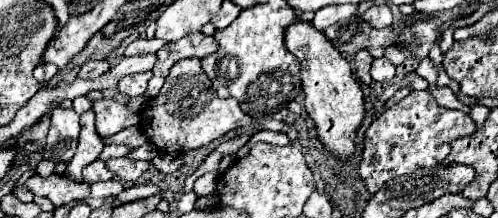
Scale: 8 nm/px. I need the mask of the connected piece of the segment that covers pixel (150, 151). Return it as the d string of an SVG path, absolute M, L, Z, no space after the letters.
M146 144L146 146L140 146L140 148L132 150L126 158L132 158L132 160L136 158L136 160L148 160L148 162L150 162L156 154L158 154L158 152L152 148L152 144Z

